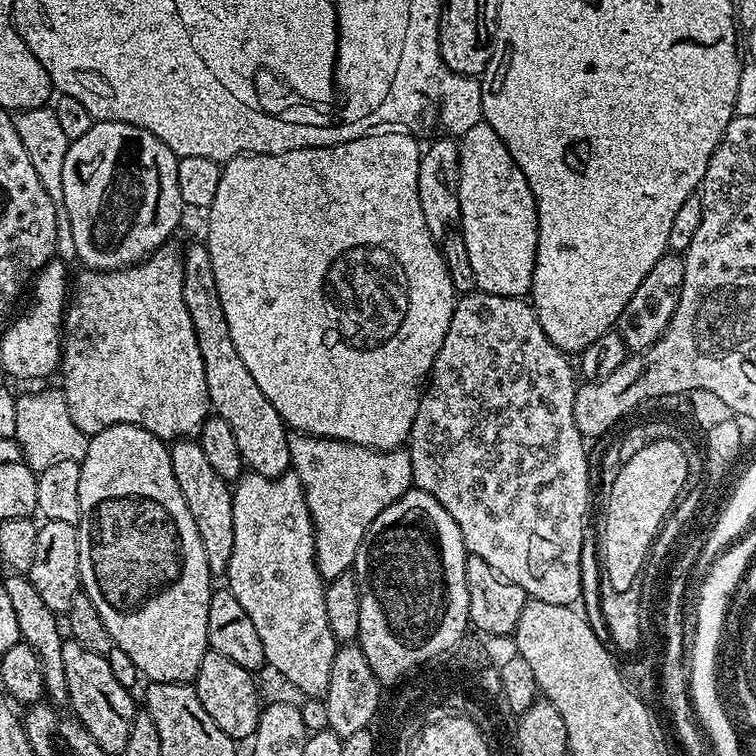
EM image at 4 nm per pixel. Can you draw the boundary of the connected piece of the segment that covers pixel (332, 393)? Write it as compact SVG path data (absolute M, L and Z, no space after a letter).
M376 130L328 148L299 148L282 154L249 152L235 156L221 167L218 194L214 194L214 202L206 210L206 243L214 266L214 282L218 282L218 298L222 298L222 310L226 314L226 326L230 326L230 338L234 338L242 362L246 362L246 370L250 370L254 382L258 382L262 394L270 398L270 406L278 410L289 429L308 436L345 440L378 452L399 449L411 437L420 394L432 375L434 358L438 358L438 350L442 350L442 338L446 338L458 299L450 282L450 270L446 270L444 256L440 253L441 245L437 237L430 234L430 226L426 226L426 214L422 214L422 202L418 198L422 144L404 132L407 131Z

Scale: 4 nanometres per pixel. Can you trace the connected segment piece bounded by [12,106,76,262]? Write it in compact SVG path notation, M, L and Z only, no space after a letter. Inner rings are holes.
M55 107L31 108L19 110L12 116L14 130L18 130L18 139L22 141L22 147L30 157L30 163L38 173L38 182L50 194L50 202L54 202L54 222L56 223L56 256L65 262L76 260L74 250L74 230L70 227L70 213L66 210L66 202L62 194L62 166L66 163L66 150L70 141L58 122L58 114Z

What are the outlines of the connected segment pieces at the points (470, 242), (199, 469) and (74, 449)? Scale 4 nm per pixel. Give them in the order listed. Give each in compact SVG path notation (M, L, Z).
M483 122L470 126L470 130L466 130L466 134L459 137L458 147L460 150L460 170L458 172L458 182L456 183L456 193L458 194L458 202L460 203L458 228L459 231L464 233L466 254L470 254L470 267L474 270L477 289L482 292L489 292L495 296L527 297L532 291L532 275L536 269L536 251L538 250L538 210L534 202L534 194L526 182L526 174L522 174L522 170L514 162L514 158L510 158L510 150L506 150L502 138L498 138L498 134L494 134L494 130L491 126Z
M199 439L171 441L168 453L178 490L182 490L182 498L186 498L186 510L190 510L194 526L198 526L198 538L202 538L202 550L206 550L206 566L210 566L213 577L223 577L228 570L230 553L234 550L234 506L229 481L221 478L214 466L210 466Z
M63 387L44 388L41 392L28 392L17 395L18 411L14 417L14 439L24 455L23 463L39 474L58 460L78 460L86 458L89 437L70 418L70 406L66 406Z

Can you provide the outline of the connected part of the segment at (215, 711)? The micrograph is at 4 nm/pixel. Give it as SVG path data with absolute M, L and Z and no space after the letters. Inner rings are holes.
M210 650L202 658L202 666L198 666L194 681L198 698L202 701L202 706L206 706L206 714L210 714L214 723L237 742L255 737L260 721L262 703L260 704L260 696L256 693L256 684L252 680L255 680L253 673L238 666L238 662L230 662L230 658L222 658L222 654Z

